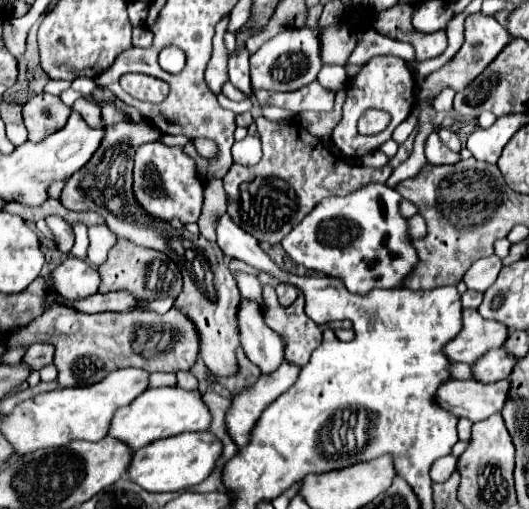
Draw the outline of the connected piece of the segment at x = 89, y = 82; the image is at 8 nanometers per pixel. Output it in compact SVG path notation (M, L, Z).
M74 79L72 81L72 89L86 97L86 95L90 95L96 89L96 83L94 83L94 79Z

